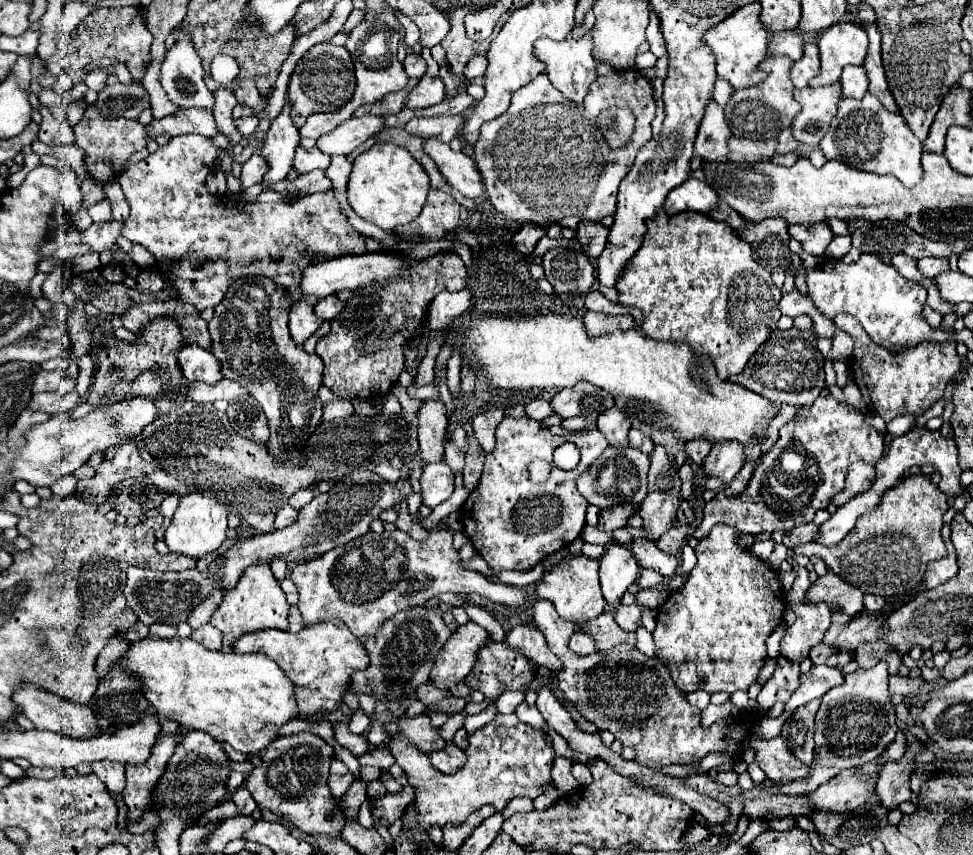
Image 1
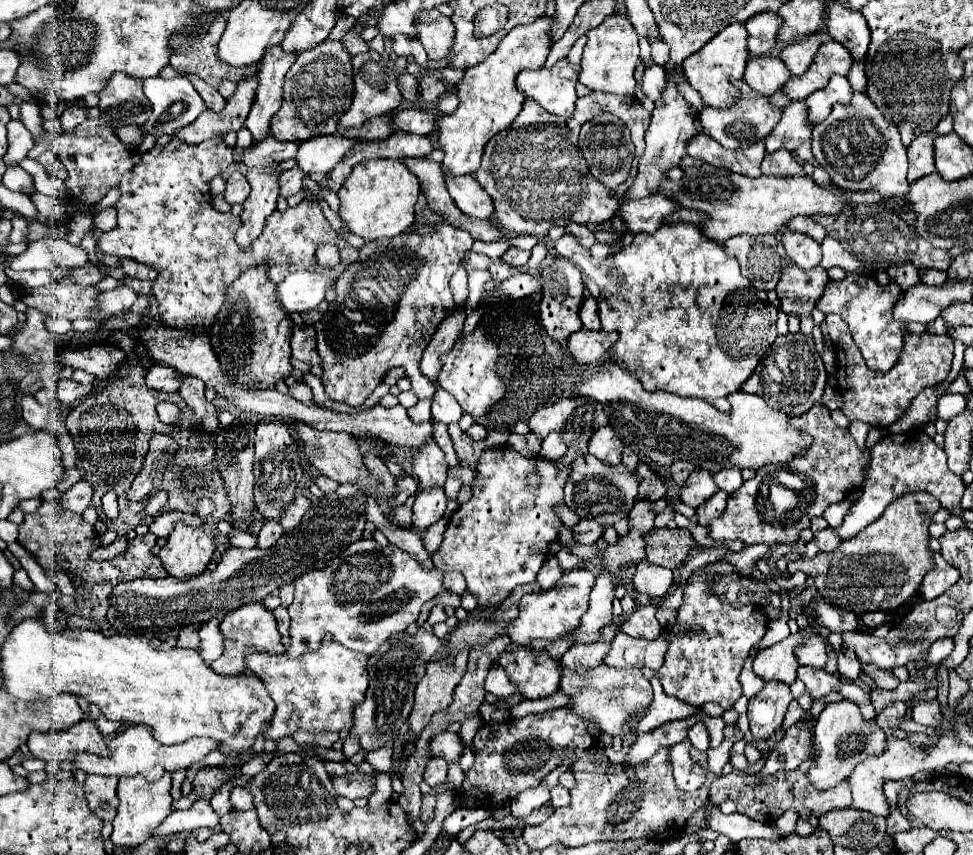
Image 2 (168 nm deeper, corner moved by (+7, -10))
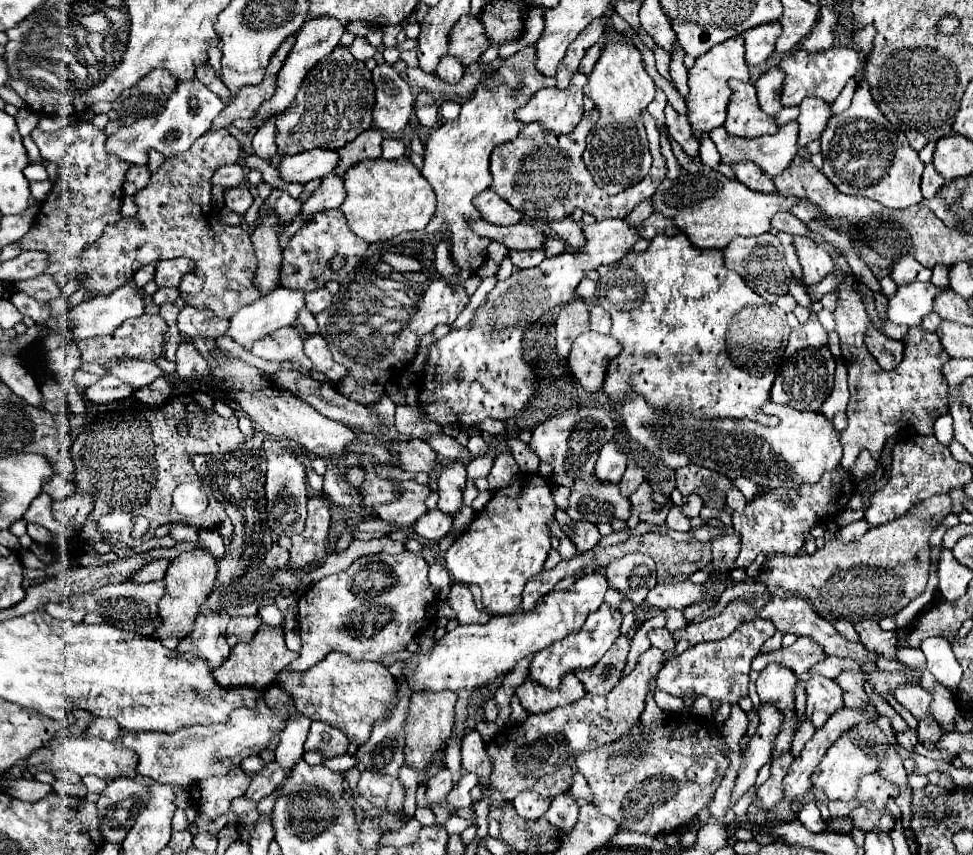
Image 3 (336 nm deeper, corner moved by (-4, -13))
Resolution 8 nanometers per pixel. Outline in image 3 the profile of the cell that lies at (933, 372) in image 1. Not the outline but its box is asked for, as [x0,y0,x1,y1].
[832,278,950,466]

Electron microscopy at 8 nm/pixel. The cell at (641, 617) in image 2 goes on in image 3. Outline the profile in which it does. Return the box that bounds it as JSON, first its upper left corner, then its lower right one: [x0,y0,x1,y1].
[648,628,676,654]

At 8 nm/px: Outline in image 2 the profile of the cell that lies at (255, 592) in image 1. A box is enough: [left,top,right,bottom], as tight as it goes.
[211,603,285,675]

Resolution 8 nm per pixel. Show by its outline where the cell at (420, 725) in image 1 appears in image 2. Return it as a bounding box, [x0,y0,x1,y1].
[429,731,463,763]

